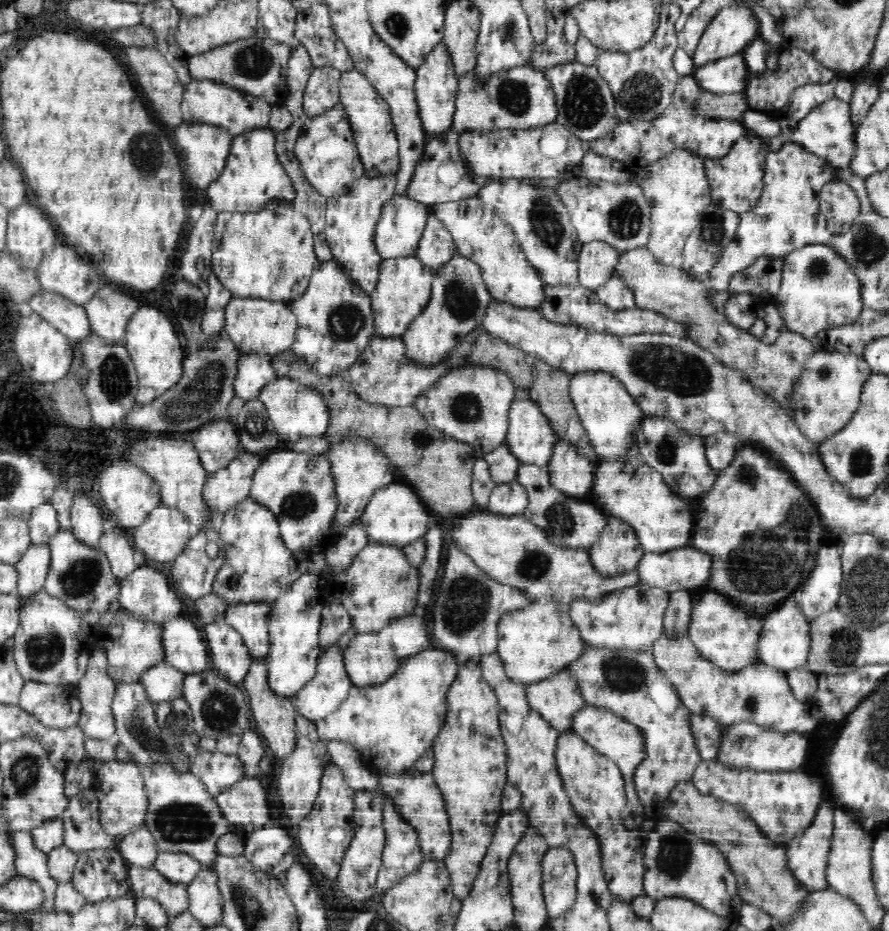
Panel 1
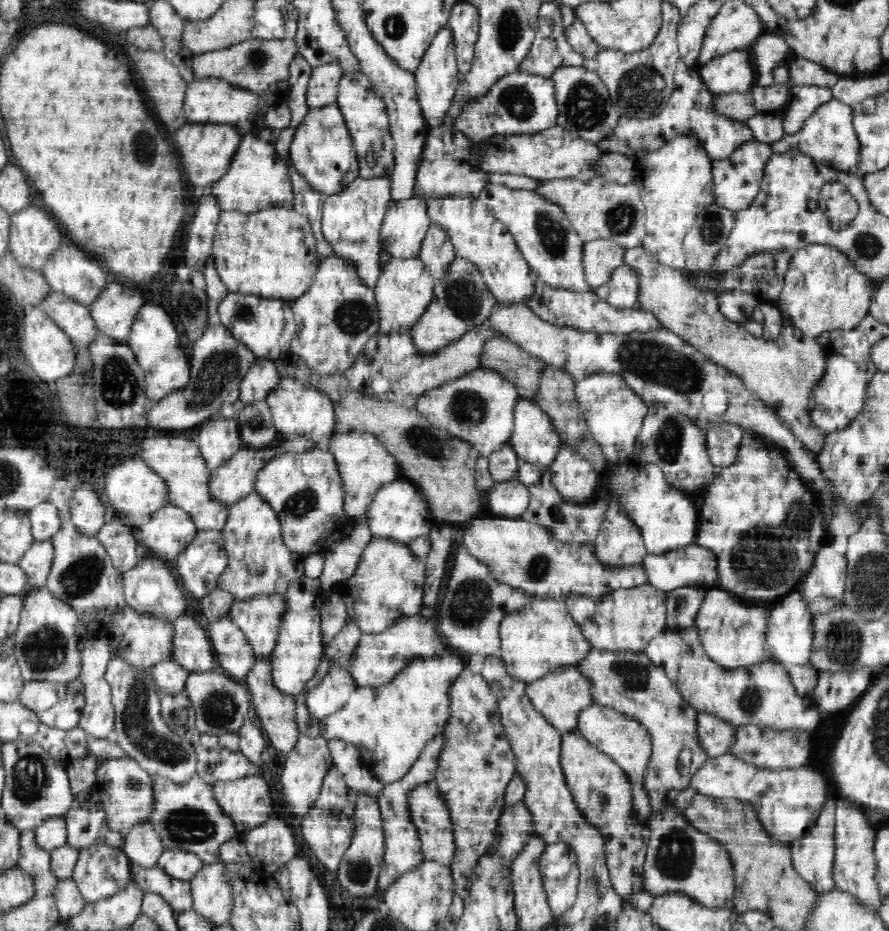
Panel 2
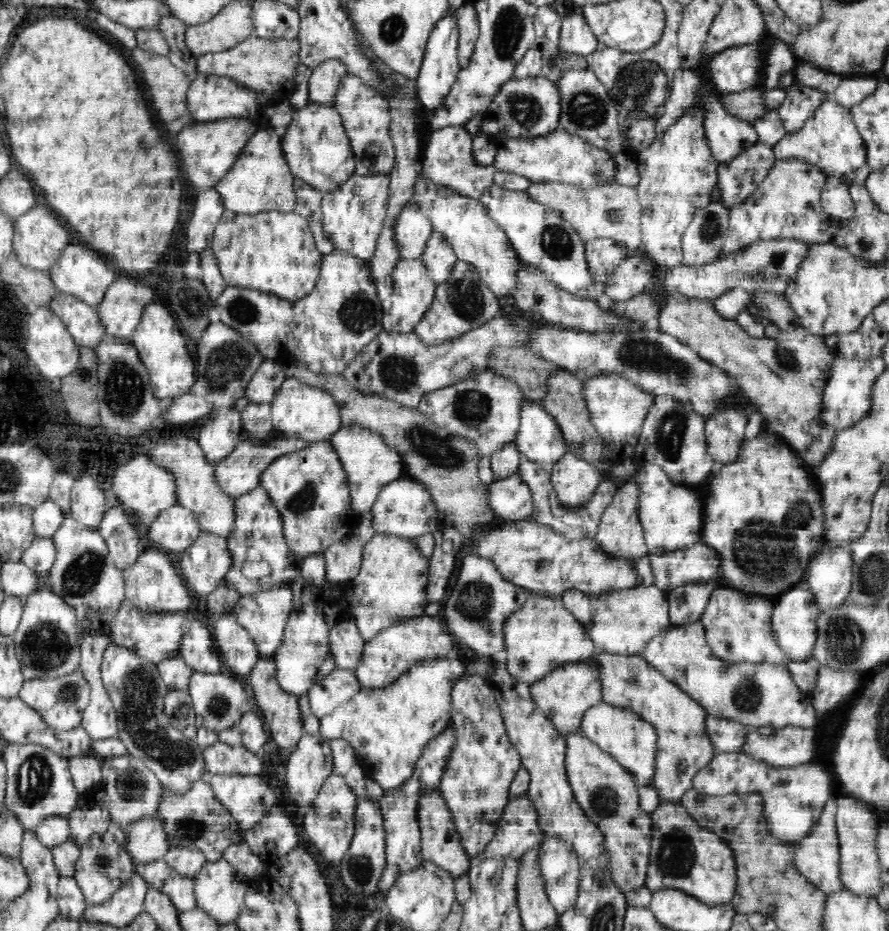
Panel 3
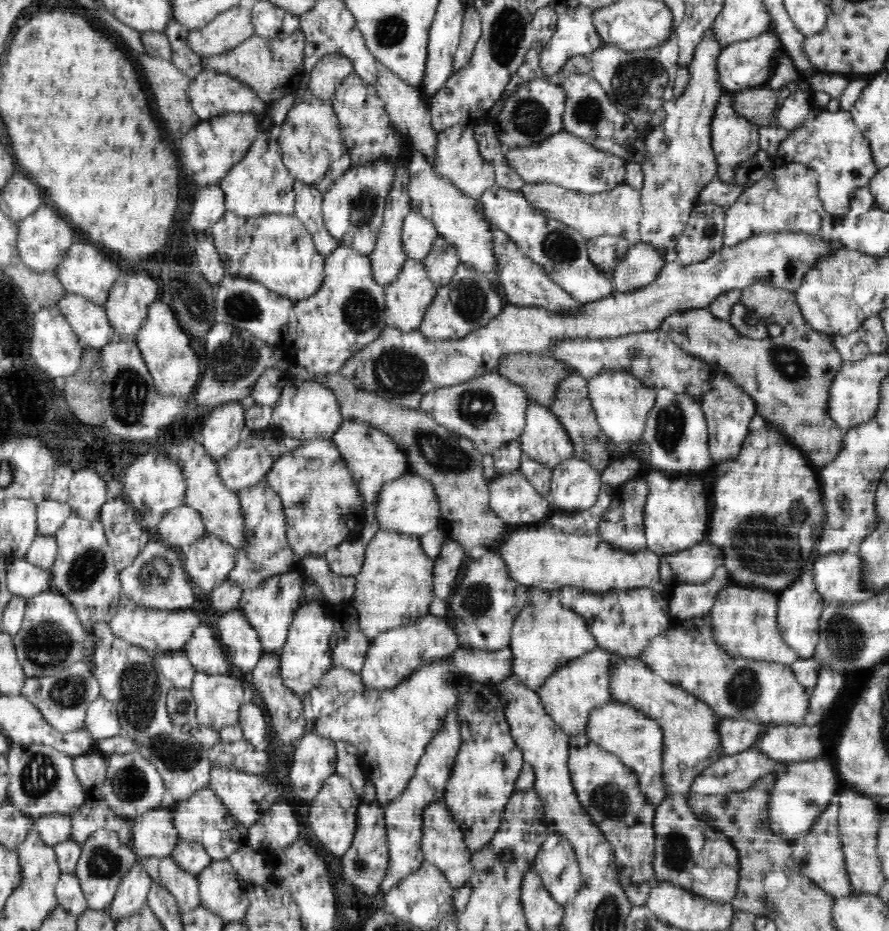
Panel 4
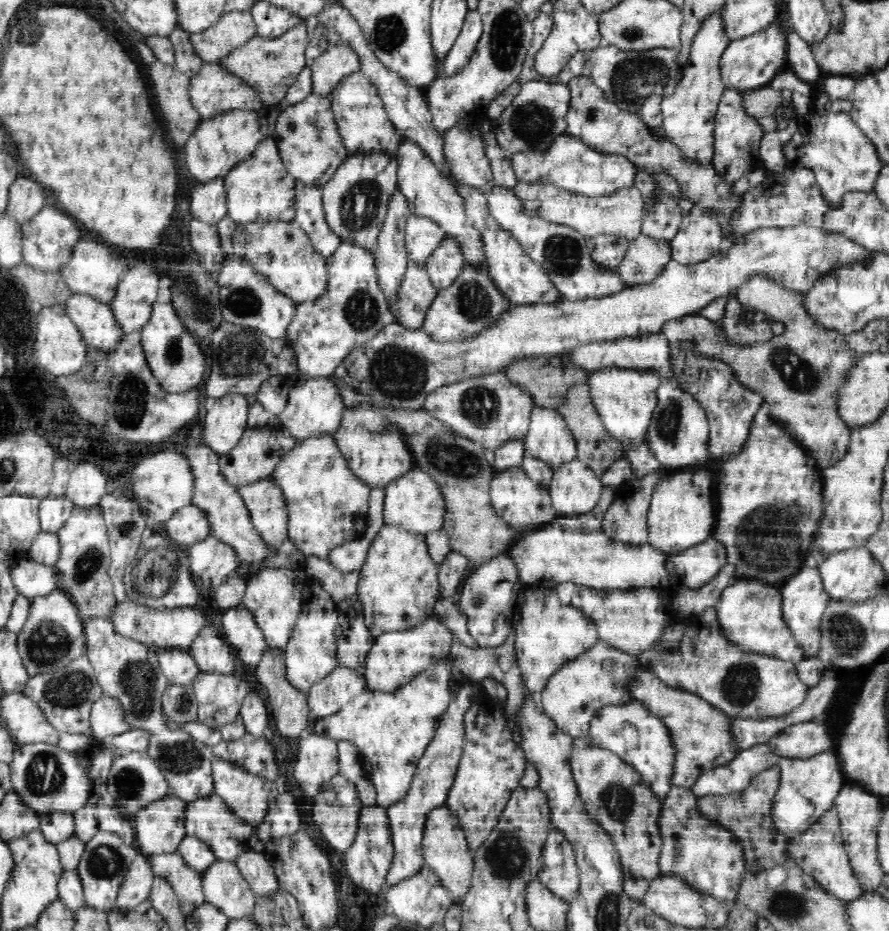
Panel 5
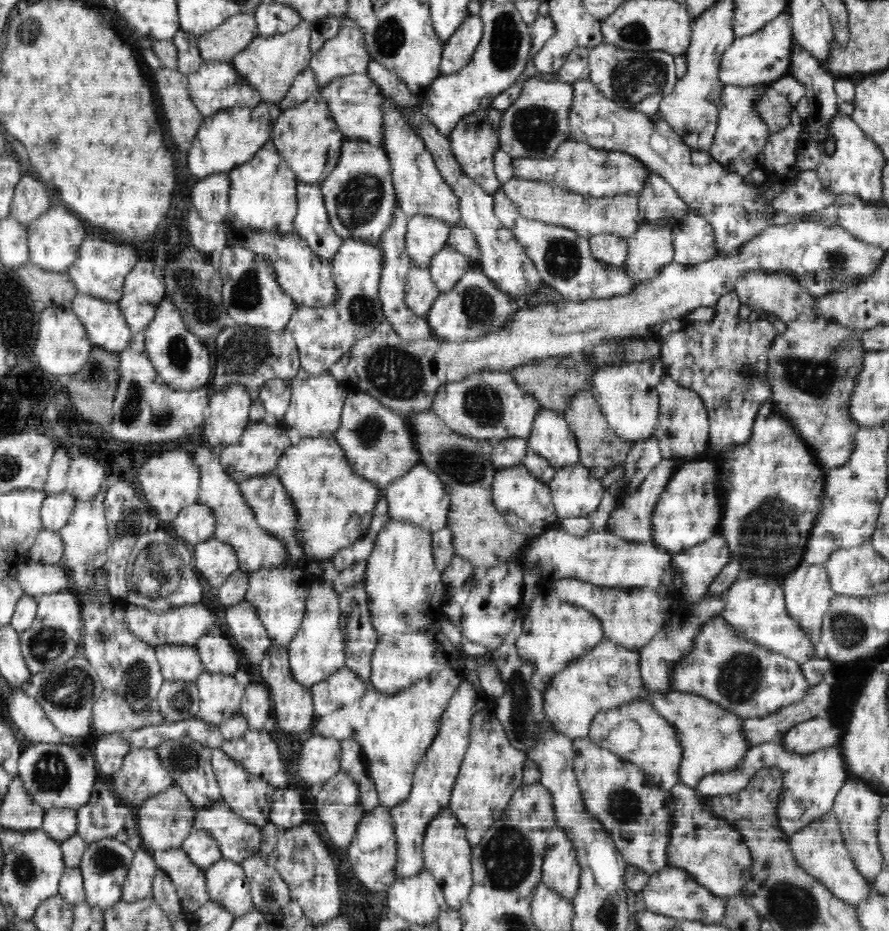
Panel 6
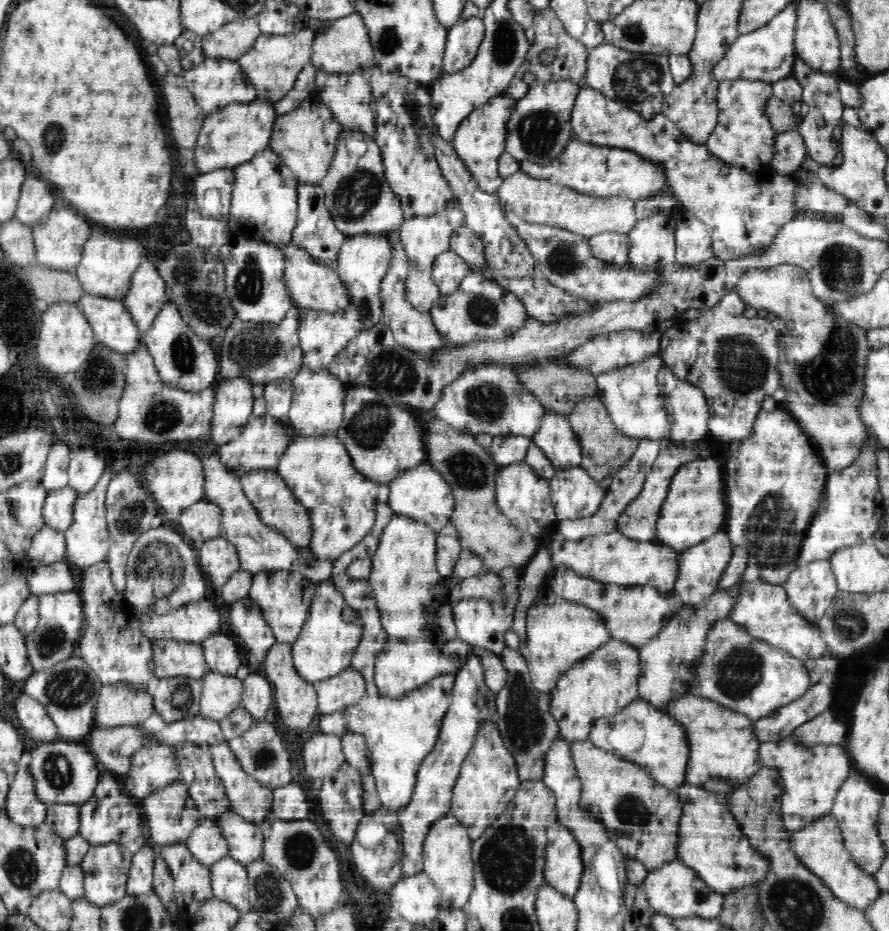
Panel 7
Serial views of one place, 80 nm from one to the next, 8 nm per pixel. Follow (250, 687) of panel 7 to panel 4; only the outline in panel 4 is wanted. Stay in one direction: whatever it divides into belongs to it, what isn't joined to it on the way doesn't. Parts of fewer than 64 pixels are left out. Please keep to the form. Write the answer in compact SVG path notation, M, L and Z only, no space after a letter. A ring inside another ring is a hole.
M250 701L243 705L239 712L240 727L244 738L256 748L264 748L268 734L268 717L264 708Z

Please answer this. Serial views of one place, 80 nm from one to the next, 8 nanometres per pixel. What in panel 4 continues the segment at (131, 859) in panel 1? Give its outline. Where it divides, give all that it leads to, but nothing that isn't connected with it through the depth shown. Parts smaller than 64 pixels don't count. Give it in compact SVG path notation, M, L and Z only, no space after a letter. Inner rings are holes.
M164 805L139 814L130 823L130 846L140 859L171 856L180 841L173 825L173 813Z

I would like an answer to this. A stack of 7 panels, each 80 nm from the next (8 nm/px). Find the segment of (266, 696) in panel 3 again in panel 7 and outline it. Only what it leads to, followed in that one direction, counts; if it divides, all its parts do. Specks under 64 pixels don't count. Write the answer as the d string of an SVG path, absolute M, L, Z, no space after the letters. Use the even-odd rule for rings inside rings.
M281 643L272 645L268 650L266 662L264 662L264 670L266 670L269 682L276 686L273 694L282 722L291 729L305 730L314 726L320 716L317 708L317 690L313 683L303 680L298 675L296 667L294 667L292 647L293 645Z

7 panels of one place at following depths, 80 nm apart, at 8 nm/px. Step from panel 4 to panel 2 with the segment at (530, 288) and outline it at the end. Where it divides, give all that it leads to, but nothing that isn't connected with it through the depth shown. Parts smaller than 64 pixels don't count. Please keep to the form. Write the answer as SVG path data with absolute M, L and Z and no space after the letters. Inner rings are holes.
M534 274L535 289L532 296L524 302L540 319L558 327L572 327L583 331L614 334L630 334L630 332L648 332L662 327L662 323L650 311L640 309L617 309L607 302L601 301L594 291L579 293L554 288Z

